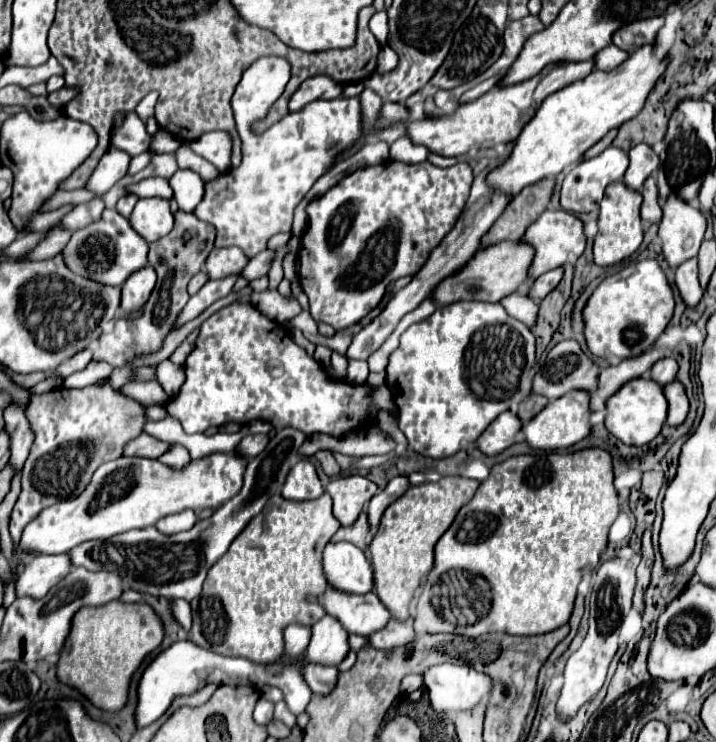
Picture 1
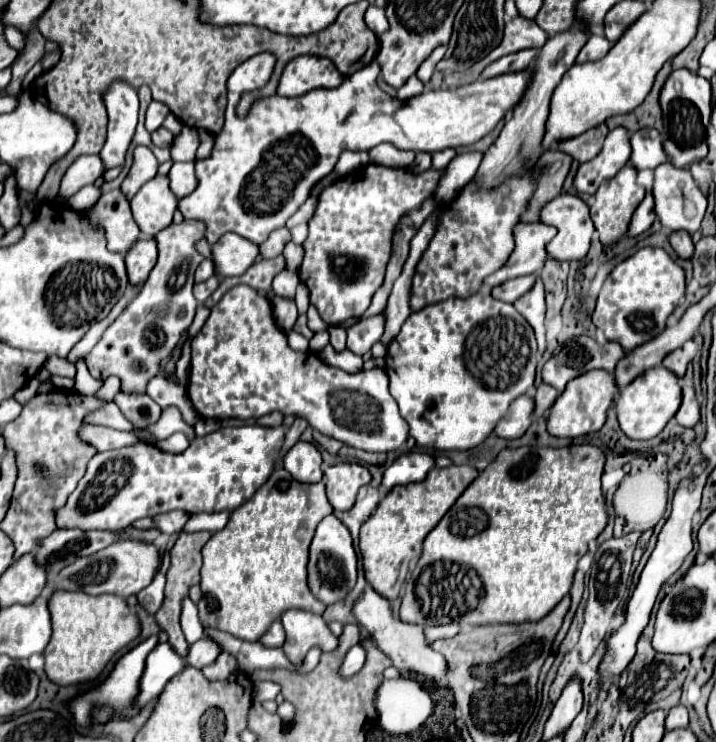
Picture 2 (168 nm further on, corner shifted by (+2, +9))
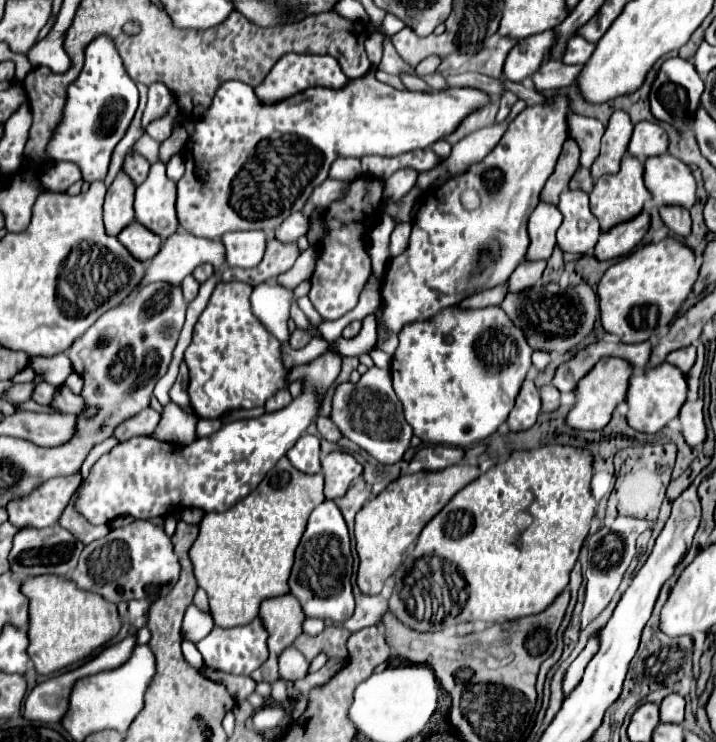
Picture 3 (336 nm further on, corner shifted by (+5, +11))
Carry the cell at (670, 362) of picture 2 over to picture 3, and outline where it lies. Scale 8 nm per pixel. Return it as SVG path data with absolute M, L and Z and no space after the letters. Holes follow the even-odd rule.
M687 346L687 348L681 348L681 350L675 350L667 356L667 362L681 368L683 374L687 374L695 362L695 348L693 346Z

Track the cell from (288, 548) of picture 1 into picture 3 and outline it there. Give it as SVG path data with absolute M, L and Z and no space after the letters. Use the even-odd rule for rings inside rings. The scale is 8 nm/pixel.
M281 458L247 498L239 500L225 512L211 512L203 516L199 524L199 536L191 546L189 556L197 584L209 596L209 608L215 626L245 626L259 616L259 606L263 600L289 594L289 572L293 568L295 548L301 540L301 532L305 532L309 512L313 512L313 508L317 508L321 502L325 502L323 474L303 474L295 470L287 458Z

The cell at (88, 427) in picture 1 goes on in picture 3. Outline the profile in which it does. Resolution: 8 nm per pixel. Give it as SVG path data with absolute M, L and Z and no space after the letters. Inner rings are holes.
M81 472L73 476L49 478L45 484L39 484L29 496L21 500L11 500L7 504L9 522L21 528L47 528L59 522L63 510L71 502L75 490L81 484Z

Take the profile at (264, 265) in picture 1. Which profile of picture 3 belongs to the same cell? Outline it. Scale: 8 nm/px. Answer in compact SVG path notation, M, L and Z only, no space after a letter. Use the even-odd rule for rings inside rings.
M297 212L297 214L291 214L287 220L283 220L283 224L275 230L275 238L287 244L287 242L295 242L305 232L307 232L307 218Z

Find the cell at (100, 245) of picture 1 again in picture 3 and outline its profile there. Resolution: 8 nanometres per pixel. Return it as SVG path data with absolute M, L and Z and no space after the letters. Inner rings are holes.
M119 172L115 182L109 186L105 204L103 204L103 220L105 232L109 236L117 236L123 228L127 228L133 218L133 192L135 186L125 172Z

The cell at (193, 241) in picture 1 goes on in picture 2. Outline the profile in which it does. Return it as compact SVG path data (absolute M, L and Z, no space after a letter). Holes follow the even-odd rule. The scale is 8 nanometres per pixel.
M188 220L172 224L162 230L160 236L156 236L158 262L140 288L140 294L110 324L94 350L84 358L90 374L96 380L118 376L122 392L144 394L150 378L160 374L160 362L170 356L180 336L190 328L194 320L194 312L198 306L192 294L194 270L204 260L202 254L196 252L194 242L200 238L204 238L204 224Z

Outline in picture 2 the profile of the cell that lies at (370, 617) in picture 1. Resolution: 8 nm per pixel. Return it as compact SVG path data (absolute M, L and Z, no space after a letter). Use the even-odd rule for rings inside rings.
M366 586L366 590L360 594L360 598L354 604L354 616L356 620L370 632L372 640L376 642L376 646L392 660L392 664L398 670L408 670L408 672L416 672L422 676L428 676L430 680L434 680L438 686L446 686L444 682L444 674L448 670L444 656L436 654L426 638L420 626L416 624L406 624L402 620L394 620L392 610L390 610L390 602L386 598L382 598L380 594L376 594L376 590L372 586Z

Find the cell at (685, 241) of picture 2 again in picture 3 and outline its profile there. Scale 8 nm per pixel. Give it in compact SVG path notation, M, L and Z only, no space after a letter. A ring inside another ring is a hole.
M661 206L659 208L661 220L665 222L665 226L677 234L677 236L689 236L691 234L691 218L689 212L685 208L677 208L677 206Z

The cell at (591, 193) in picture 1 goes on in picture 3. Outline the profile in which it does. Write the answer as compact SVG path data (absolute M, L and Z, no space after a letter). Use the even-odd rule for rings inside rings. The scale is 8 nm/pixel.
M615 110L609 120L609 126L603 134L603 140L601 140L601 154L597 156L597 160L591 166L593 180L597 180L605 174L619 172L619 164L627 152L631 132L633 132L633 124L631 124L627 112Z

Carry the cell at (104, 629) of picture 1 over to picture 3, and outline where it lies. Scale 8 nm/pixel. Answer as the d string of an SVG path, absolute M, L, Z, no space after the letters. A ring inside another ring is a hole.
M59 576L27 578L21 586L29 596L29 658L43 676L73 666L91 656L99 646L119 634L123 622L117 606L95 592L75 586L75 582Z

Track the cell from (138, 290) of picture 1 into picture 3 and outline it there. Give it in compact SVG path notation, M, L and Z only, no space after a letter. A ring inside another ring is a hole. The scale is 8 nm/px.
M133 222L129 224L119 236L117 240L131 252L131 256L135 260L141 260L141 262L149 262L155 254L157 254L157 248L161 248L161 240L157 234L149 232L145 226L141 226L139 222Z

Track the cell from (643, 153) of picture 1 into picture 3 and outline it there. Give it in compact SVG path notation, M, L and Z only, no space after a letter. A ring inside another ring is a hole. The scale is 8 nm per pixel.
M639 122L635 124L631 142L629 142L629 154L647 160L651 156L661 156L667 152L667 134L659 124L653 122Z

